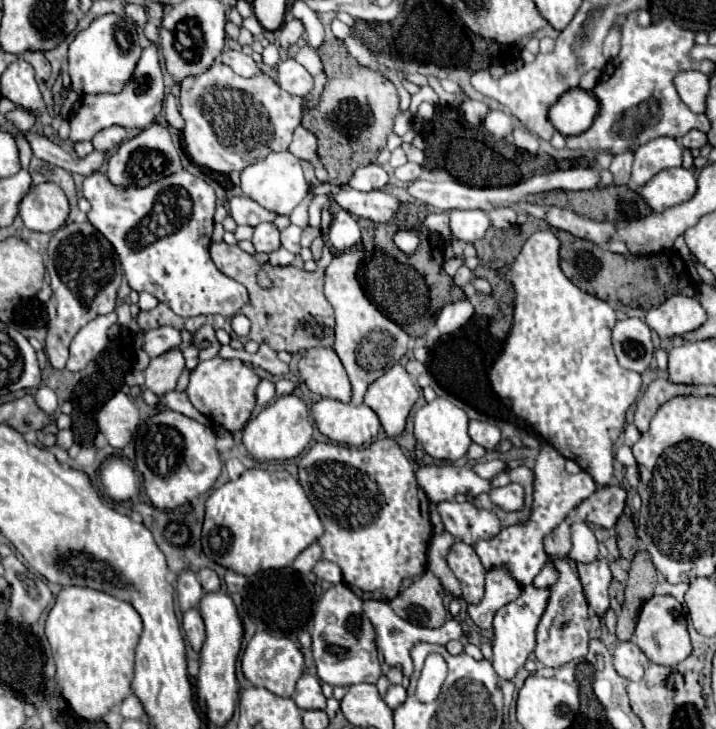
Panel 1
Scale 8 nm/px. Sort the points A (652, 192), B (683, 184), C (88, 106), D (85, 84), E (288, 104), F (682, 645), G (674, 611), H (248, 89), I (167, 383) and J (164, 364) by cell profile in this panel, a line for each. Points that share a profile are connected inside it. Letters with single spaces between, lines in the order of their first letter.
A B
C
D
E H
F G
I J

